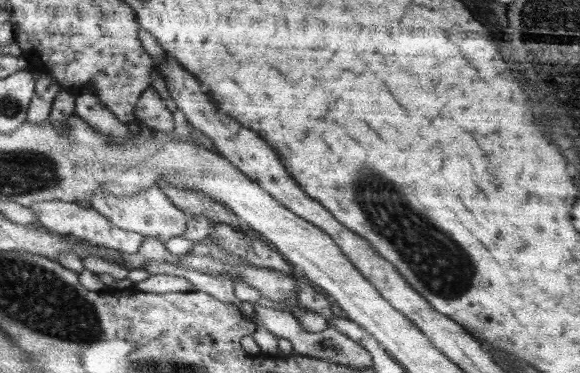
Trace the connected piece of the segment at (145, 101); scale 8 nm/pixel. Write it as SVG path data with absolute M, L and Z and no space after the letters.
M147 87L140 95L135 106L137 123L145 125L155 131L156 134L172 134L174 125L172 111L169 111L164 101L159 97L157 89Z

